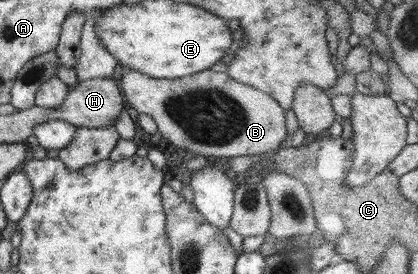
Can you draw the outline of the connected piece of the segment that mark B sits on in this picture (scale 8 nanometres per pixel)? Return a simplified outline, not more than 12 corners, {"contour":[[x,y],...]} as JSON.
{"contour":[[207,69],[119,86],[164,139],[223,160],[288,138],[266,92]]}

